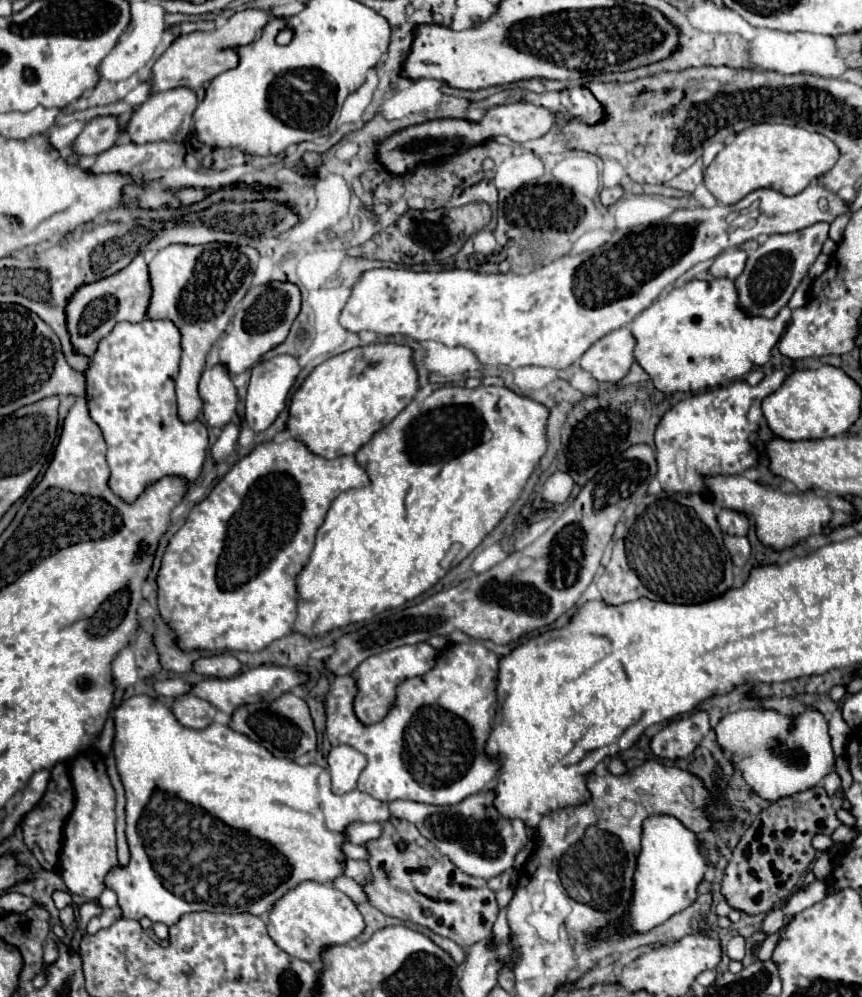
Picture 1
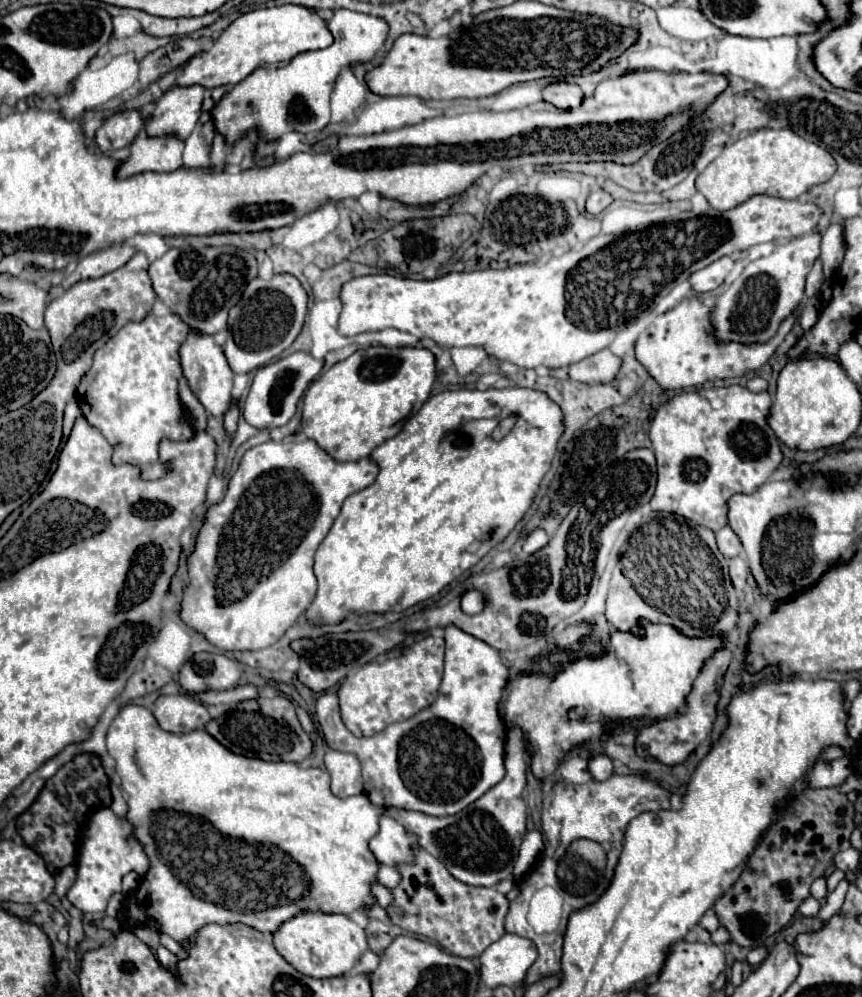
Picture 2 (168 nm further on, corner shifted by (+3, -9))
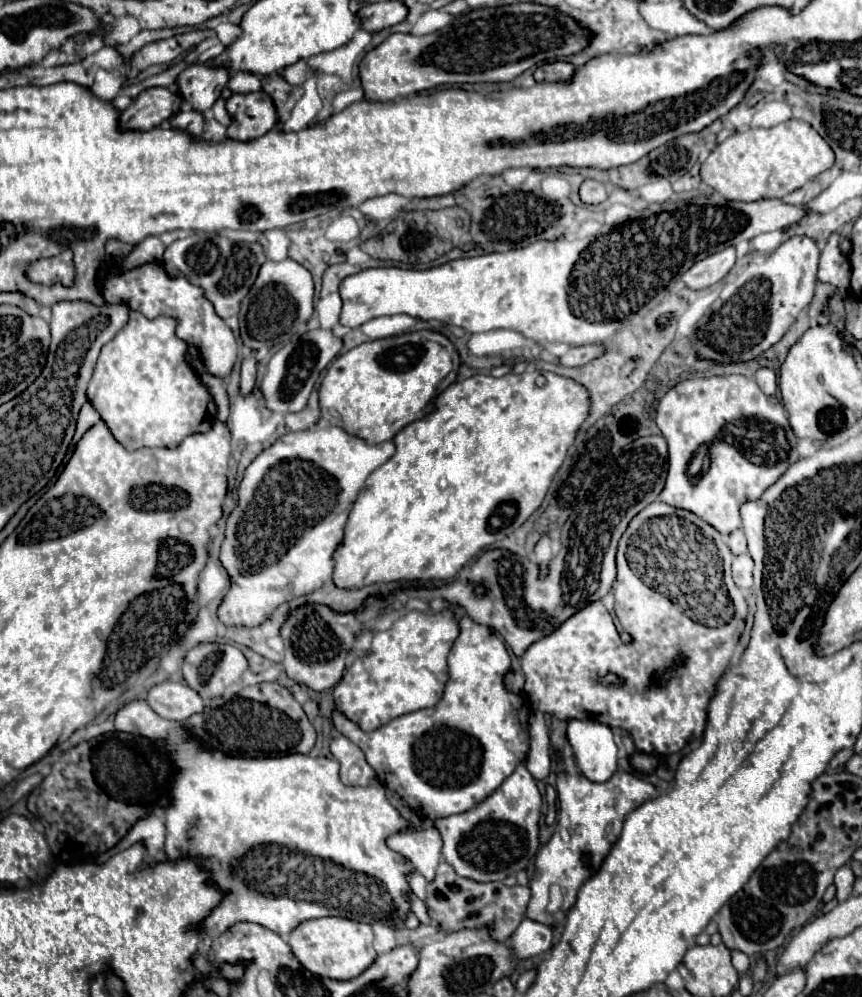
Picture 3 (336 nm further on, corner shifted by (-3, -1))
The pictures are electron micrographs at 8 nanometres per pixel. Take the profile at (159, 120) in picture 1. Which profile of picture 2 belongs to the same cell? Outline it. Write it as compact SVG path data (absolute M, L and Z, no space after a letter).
M201 85L173 87L163 93L155 111L145 121L145 133L151 133L151 137L159 137L159 133L179 133L185 141L199 121L203 93L205 89Z

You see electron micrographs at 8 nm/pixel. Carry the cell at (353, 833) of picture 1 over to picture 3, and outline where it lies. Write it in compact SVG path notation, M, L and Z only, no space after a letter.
M415 825L407 831L391 835L387 845L407 857L413 867L427 879L433 881L435 869L441 861L441 835L437 829L417 829Z

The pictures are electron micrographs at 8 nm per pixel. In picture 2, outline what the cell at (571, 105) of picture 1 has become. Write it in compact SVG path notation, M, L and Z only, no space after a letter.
M553 83L543 89L543 99L555 105L557 109L575 109L583 103L583 93L577 85Z

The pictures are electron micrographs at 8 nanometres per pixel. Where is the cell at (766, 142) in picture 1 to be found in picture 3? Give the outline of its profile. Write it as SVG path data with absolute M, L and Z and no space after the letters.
M789 119L771 129L749 129L727 137L701 165L701 181L729 201L777 199L827 171L833 161L835 153L809 123Z

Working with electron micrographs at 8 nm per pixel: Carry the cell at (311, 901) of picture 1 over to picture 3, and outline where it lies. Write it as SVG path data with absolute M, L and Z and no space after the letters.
M323 917L301 923L289 935L289 945L297 961L309 969L313 975L329 977L337 981L347 981L361 975L377 957L373 949L373 931L367 923L343 919L343 917Z

